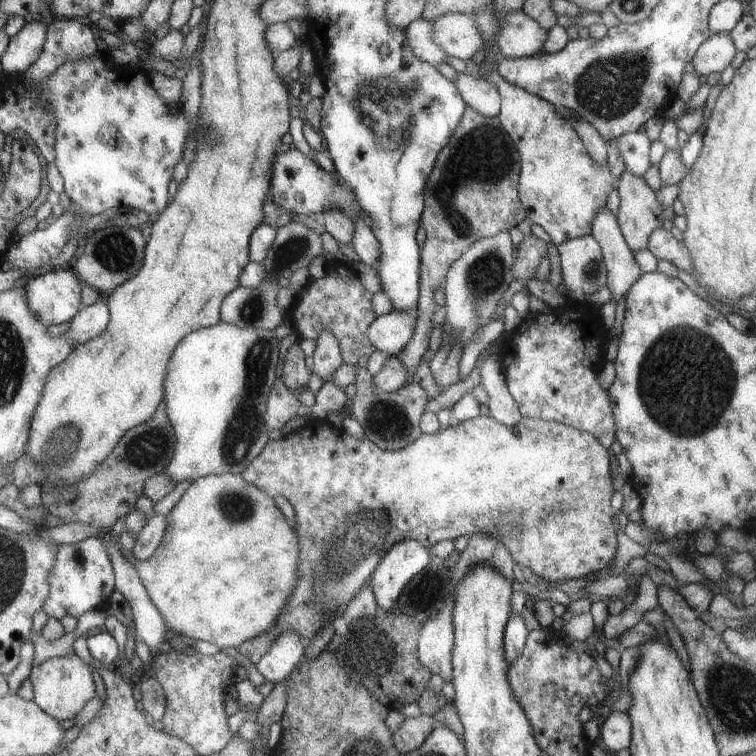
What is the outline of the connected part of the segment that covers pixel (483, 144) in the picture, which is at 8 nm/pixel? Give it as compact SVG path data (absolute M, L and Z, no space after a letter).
M467 105L452 138L454 140L442 148L442 156L437 156L425 186L422 226L426 231L426 239L421 252L420 298L417 304L419 317L415 335L399 356L404 366L407 366L407 384L413 382L415 368L428 348L432 333L431 320L437 308L433 294L446 283L449 268L474 243L509 231L528 215L520 193L521 153L498 116L484 116Z

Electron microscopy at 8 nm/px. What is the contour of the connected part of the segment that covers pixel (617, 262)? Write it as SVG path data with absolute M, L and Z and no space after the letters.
M607 207L593 220L591 235L598 241L604 254L608 268L607 286L611 290L611 302L617 306L641 277L641 268L622 234L617 216L609 212Z

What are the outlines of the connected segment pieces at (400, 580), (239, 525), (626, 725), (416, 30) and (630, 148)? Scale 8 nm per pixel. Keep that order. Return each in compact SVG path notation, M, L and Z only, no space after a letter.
M414 539L396 543L385 554L370 580L380 614L392 612L408 582L426 568L431 557L430 550Z
M241 474L206 475L192 482L170 513L166 515L166 520L166 530L160 545L154 550L152 556L144 561L140 559L131 559L131 561L138 571L142 584L146 587L150 600L154 606L157 606L160 614L163 614L170 634L180 635L188 641L208 641L221 649L237 647L272 627L274 622L280 618L281 612L284 611L285 604L296 591L294 588L296 572L294 570L296 570L296 558L298 558L298 544L296 544L292 526L282 516L282 512L278 510L278 506L274 504L269 493L259 489L257 485L252 486Z
M611 709L610 712L602 728L599 728L599 733L602 734L604 744L614 753L630 746L632 725L628 713Z
M420 18L412 21L404 30L407 36L405 43L411 46L413 53L420 60L426 61L434 66L445 62L448 54L434 40L430 21Z
M626 133L616 139L606 140L607 144L609 145L612 140L617 140L626 169L643 178L644 173L651 167L649 160L651 142L646 133Z

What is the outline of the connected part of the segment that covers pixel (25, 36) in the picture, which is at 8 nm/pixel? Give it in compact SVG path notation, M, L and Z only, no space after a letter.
M40 18L29 19L22 30L9 40L8 48L1 57L4 74L25 73L38 60L48 38L47 26L41 23Z

